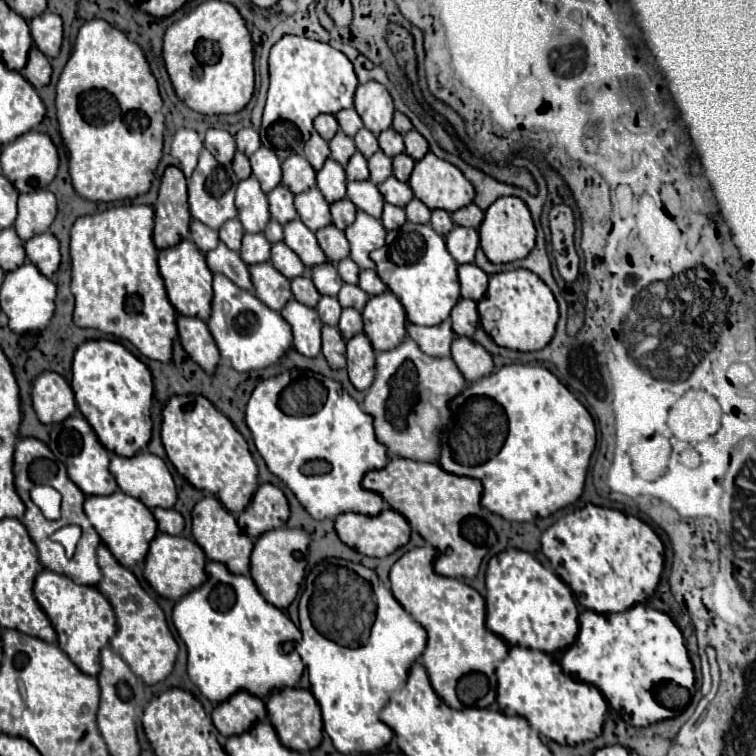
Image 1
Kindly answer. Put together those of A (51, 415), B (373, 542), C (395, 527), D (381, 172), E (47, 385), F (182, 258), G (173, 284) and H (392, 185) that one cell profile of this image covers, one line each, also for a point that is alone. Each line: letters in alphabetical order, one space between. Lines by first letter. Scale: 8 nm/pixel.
A E
B C
D
F G
H

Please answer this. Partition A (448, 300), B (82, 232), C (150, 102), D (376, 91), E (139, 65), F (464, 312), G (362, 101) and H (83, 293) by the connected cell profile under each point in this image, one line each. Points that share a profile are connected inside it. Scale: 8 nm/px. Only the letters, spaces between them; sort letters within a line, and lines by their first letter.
A
B H
C E
D G
F

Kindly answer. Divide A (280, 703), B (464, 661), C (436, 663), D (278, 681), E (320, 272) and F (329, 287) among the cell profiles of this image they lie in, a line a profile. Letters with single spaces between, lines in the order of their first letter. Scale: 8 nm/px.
A
B C
D
E F

